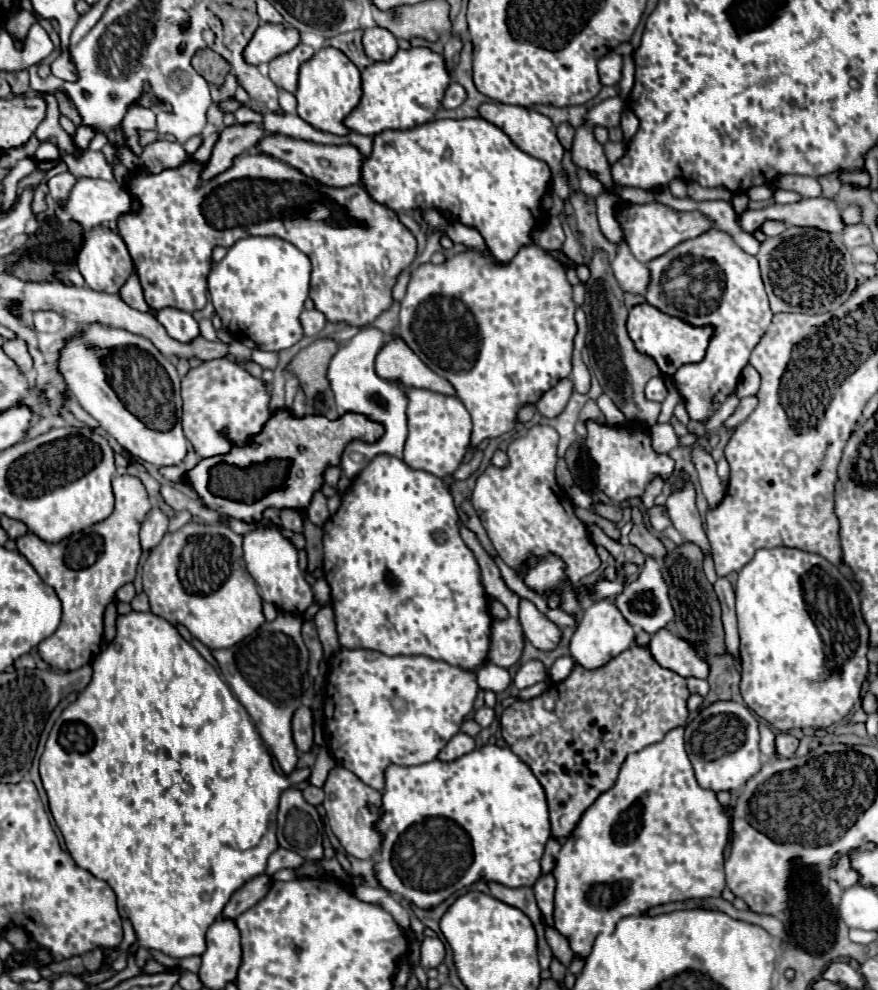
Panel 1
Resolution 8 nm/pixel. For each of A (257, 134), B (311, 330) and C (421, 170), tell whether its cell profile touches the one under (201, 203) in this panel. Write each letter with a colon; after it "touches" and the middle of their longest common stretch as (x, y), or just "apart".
A: touches (210, 157)
B: touches (322, 314)
C: touches (376, 201)

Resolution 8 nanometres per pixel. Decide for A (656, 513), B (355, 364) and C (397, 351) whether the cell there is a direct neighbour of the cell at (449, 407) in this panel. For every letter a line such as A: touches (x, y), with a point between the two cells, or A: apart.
A: apart
B: touches (406, 423)
C: touches (431, 390)

